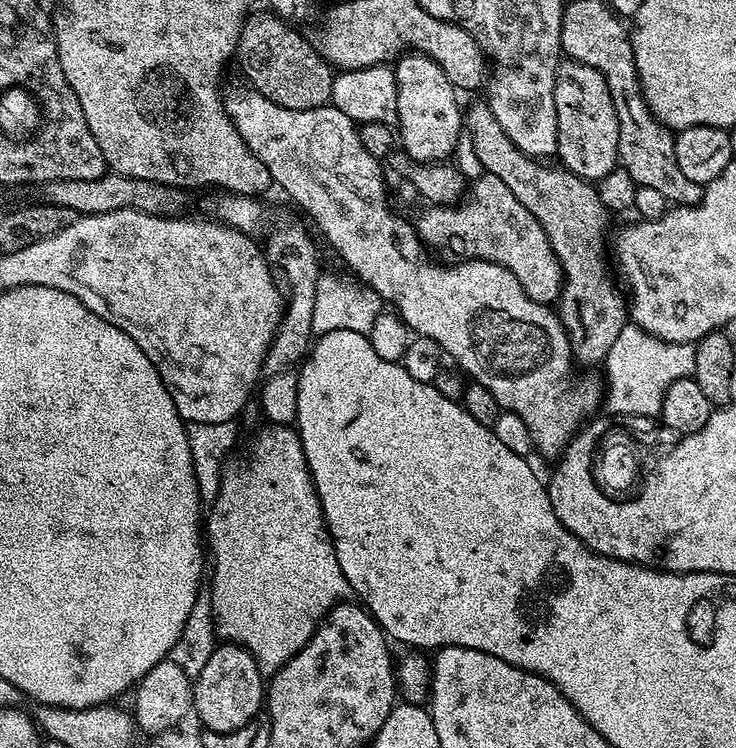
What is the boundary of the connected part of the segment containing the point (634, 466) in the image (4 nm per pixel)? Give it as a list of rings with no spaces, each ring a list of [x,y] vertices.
[[[603,414],[593,429],[588,455],[588,477],[609,504],[635,504],[643,499],[657,459],[667,451],[666,432],[651,416]]]

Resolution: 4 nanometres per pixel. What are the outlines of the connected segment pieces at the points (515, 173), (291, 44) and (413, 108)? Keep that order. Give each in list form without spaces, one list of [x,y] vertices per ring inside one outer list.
[[[487,103],[467,105],[466,136],[472,139],[472,152],[483,171],[510,186],[514,198],[538,218],[546,238],[564,271],[564,289],[560,292],[558,315],[564,323],[568,341],[572,344],[575,363],[603,365],[610,354],[610,346],[630,323],[623,291],[612,288],[608,268],[604,265],[604,231],[608,228],[610,213],[598,198],[596,184],[578,178],[563,166],[541,162],[526,155],[498,126]]]
[[[264,12],[251,13],[244,22],[243,30],[239,34],[239,44],[236,47],[236,62],[239,62],[249,85],[262,93],[266,99],[282,106],[284,109],[305,112],[308,109],[325,107],[333,92],[334,70],[327,60],[317,51],[315,45],[296,32],[289,23],[278,16]]]
[[[405,54],[395,61],[394,71],[396,73],[396,93],[398,94],[398,114],[396,124],[398,125],[398,140],[402,145],[403,155],[419,164],[435,164],[449,159],[448,156],[456,148],[460,136],[462,140],[462,104],[456,101],[457,89],[453,88],[450,78],[429,56],[419,54]]]

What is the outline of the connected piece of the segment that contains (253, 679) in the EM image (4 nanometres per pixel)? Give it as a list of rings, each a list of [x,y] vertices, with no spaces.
[[[221,643],[207,659],[206,666],[192,685],[192,706],[209,732],[233,732],[257,719],[266,700],[266,680],[259,664],[242,646]]]

